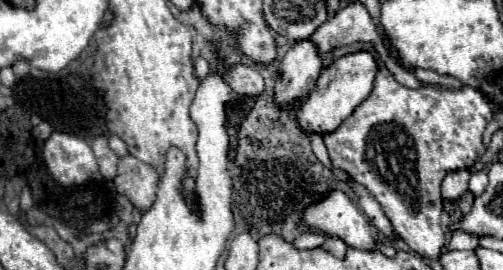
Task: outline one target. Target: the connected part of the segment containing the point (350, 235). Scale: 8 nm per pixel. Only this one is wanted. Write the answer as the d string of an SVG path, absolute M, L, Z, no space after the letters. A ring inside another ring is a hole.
M340 190L330 192L320 204L316 204L316 208L308 208L304 212L304 222L310 230L338 236L352 248L376 250L378 242L372 236L368 220Z

